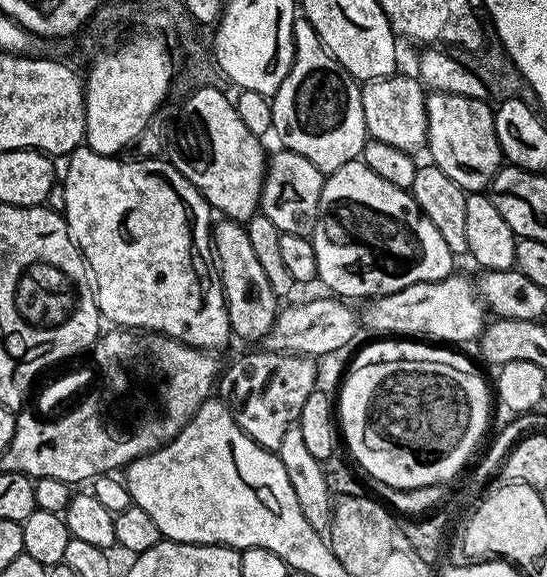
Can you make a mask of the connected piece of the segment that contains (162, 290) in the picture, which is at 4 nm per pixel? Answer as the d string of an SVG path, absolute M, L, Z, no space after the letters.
M78 147L67 157L69 170L65 173L65 209L63 208L63 216L65 222L69 225L69 233L73 236L73 241L84 255L85 264L89 266L93 288L97 294L97 309L110 326L134 331L162 333L162 335L169 336L173 340L190 345L191 348L218 351L217 349L223 348L228 341L231 341L231 330L225 292L221 286L221 275L215 268L215 254L211 244L211 220L209 221L211 206L207 203L204 195L168 160L136 159L137 161L120 161L121 159L117 155L108 157L88 147Z

